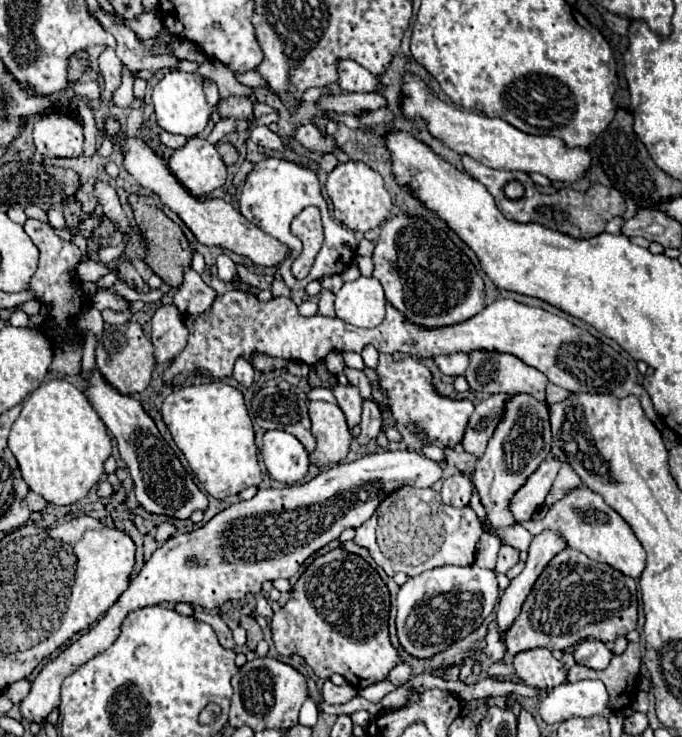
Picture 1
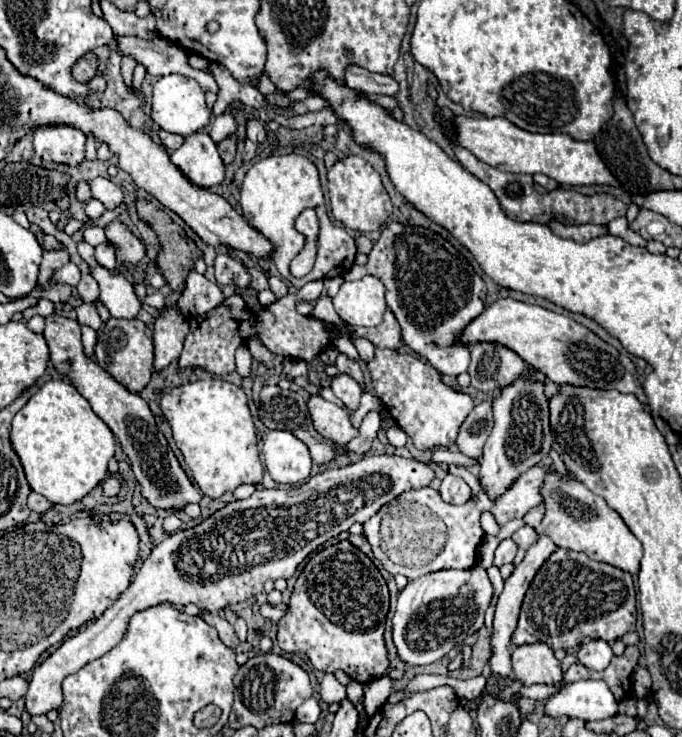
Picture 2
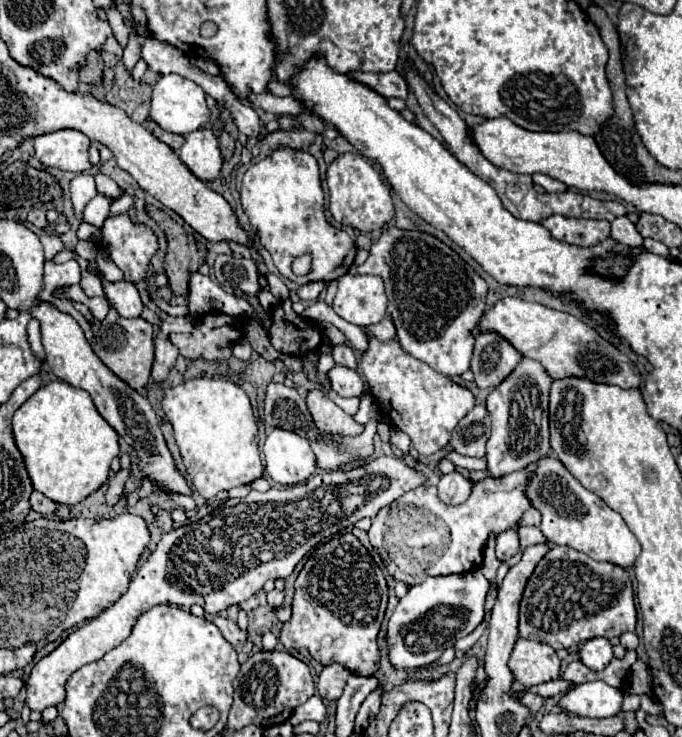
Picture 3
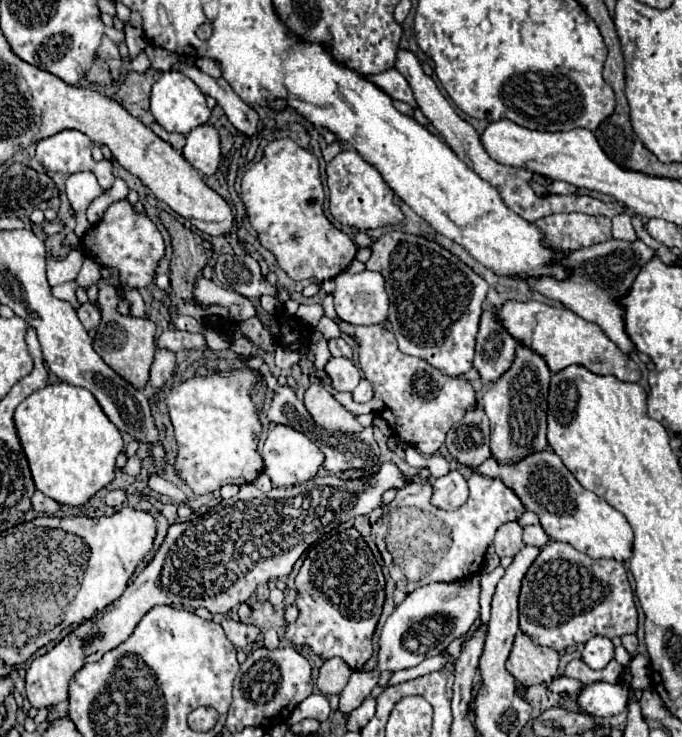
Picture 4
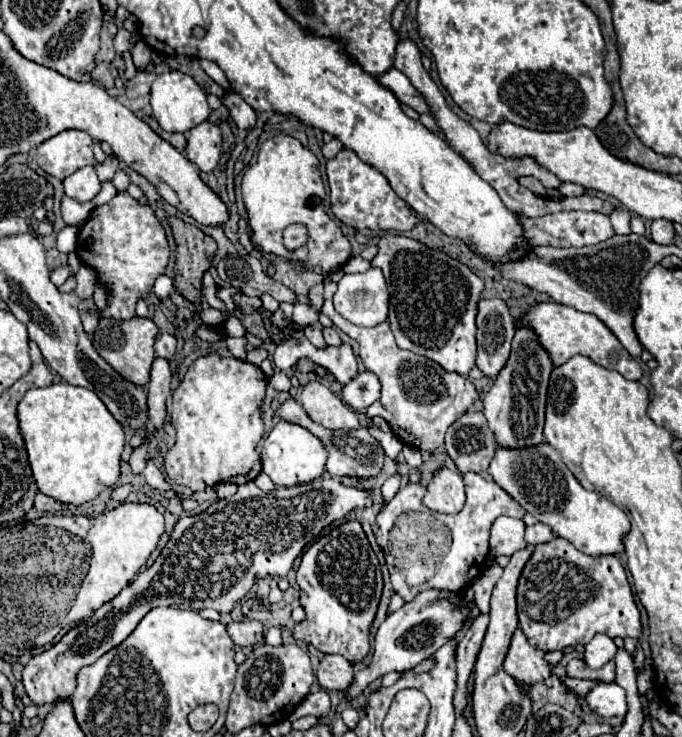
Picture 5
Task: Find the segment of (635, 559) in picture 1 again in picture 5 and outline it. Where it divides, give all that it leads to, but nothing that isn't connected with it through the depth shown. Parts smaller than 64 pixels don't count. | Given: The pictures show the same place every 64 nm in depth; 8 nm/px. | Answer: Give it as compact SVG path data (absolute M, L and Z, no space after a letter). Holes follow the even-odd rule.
M544 442L532 448L498 448L488 474L528 514L548 524L556 536L566 538L584 554L602 556L624 552L622 536L630 530L628 516L604 496L582 488L550 444Z

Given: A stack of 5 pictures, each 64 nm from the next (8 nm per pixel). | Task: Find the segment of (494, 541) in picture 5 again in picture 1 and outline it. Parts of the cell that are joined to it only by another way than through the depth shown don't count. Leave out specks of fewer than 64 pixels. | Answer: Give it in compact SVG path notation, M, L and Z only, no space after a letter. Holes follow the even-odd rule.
M502 544L500 546L500 552L498 552L498 562L496 562L496 572L504 574L508 568L512 568L514 564L518 564L518 550L508 546L508 544Z

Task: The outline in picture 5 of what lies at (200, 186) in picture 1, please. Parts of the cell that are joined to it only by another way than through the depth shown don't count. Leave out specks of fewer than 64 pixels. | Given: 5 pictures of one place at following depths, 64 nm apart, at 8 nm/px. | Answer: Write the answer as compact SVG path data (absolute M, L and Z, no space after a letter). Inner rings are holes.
M214 122L198 124L188 132L188 160L192 160L202 172L216 168L222 154L222 132Z

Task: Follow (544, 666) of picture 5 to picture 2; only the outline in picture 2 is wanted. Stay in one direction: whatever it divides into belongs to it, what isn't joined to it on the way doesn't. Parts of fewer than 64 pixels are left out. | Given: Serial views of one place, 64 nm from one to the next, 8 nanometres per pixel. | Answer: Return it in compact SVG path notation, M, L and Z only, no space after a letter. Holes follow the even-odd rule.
M544 642L514 646L512 668L516 680L520 680L524 686L562 682L560 662L556 660L554 650Z

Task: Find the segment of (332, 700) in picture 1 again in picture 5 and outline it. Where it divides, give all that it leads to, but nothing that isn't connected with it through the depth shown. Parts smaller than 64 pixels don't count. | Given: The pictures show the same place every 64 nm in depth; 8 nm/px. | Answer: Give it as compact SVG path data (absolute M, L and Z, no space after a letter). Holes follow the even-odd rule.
M324 654L316 676L320 686L326 690L346 690L354 680L352 664L340 654Z

